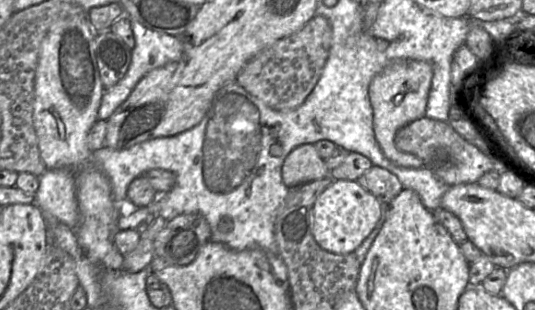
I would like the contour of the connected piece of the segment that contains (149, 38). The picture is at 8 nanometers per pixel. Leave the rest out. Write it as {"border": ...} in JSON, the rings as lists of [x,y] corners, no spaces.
{"border":[[[130,19],[130,23],[135,38],[135,46],[131,49],[131,62],[124,77],[104,91],[98,120],[107,120],[148,72],[167,63],[179,61],[183,56],[183,42],[180,37],[153,31],[134,19]]]}

